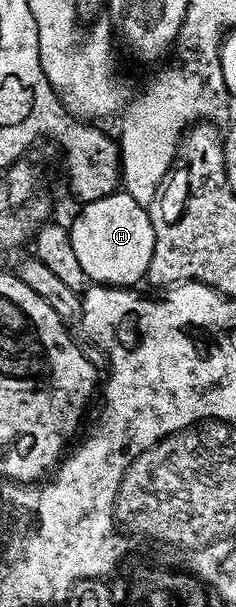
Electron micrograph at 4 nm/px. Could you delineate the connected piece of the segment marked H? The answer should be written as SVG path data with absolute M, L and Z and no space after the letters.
M117 190L101 199L84 203L81 212L69 224L70 239L76 251L77 260L84 269L88 281L98 285L122 286L124 288L136 287L146 277L149 260L152 259L153 226L150 211L139 204L124 190Z

